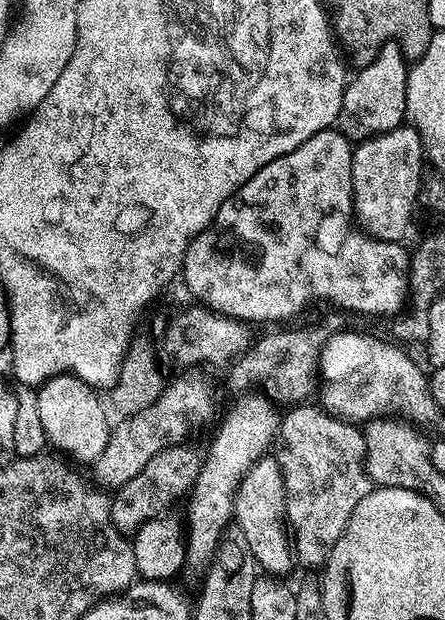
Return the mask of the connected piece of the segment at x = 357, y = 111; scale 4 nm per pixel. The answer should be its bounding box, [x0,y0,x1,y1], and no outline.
[343,43,408,134]

